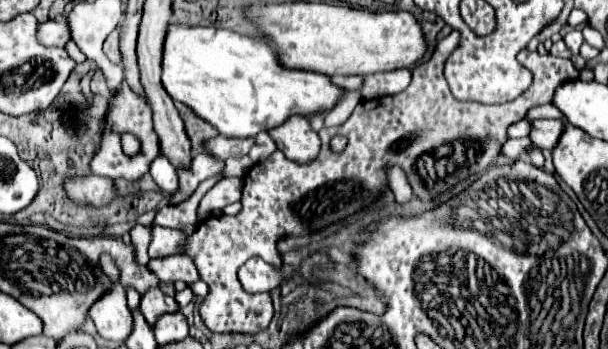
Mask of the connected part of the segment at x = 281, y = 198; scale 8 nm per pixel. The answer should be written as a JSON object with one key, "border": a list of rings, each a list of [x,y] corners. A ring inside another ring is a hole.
{"border":[[[452,31],[436,45],[426,63],[420,63],[412,69],[412,81],[402,93],[360,101],[344,125],[330,129],[322,127],[318,131],[322,145],[316,159],[300,165],[290,161],[282,151],[276,151],[264,163],[256,163],[246,175],[240,213],[234,217],[208,217],[196,227],[196,231],[188,237],[188,255],[194,259],[200,279],[210,287],[208,297],[198,307],[210,331],[256,333],[268,327],[274,315],[270,293],[246,293],[238,281],[238,269],[250,257],[260,257],[270,265],[282,265],[280,253],[276,249],[278,237],[318,231],[370,205],[386,185],[388,165],[402,167],[414,193],[430,201],[456,181],[490,169],[494,165],[492,161],[500,155],[502,143],[506,141],[506,129],[524,119],[524,113],[530,107],[550,103],[558,85],[578,79],[578,69],[572,65],[572,61],[554,57],[550,53],[540,55],[536,51],[524,49],[518,53],[518,61],[532,73],[532,85],[520,97],[502,105],[458,101],[450,93],[448,83],[444,83],[444,63],[458,43],[460,33]],[[338,133],[348,137],[348,147],[340,155],[328,149],[328,141]],[[464,139],[480,141],[480,165],[460,165],[460,179],[426,179],[418,173],[416,161],[424,153],[430,153],[444,143]]]}

